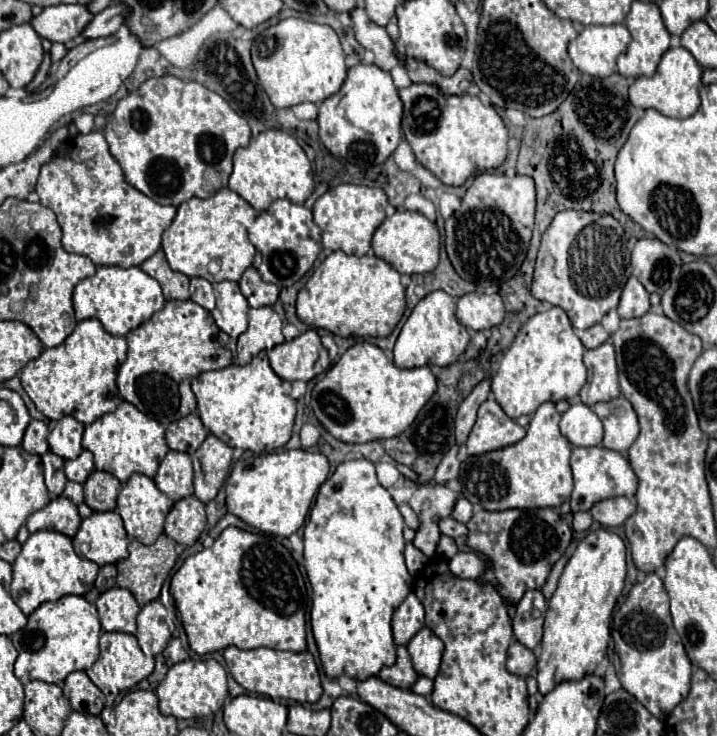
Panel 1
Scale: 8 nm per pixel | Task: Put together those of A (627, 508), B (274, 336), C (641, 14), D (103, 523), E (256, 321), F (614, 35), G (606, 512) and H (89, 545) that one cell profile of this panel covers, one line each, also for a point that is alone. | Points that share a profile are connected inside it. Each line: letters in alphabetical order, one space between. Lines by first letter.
A G
B E
C
D H
F

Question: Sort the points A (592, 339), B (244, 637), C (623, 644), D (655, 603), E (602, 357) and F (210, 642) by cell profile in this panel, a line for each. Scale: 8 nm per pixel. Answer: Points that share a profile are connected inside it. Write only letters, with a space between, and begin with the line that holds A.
A
B F
C D
E

